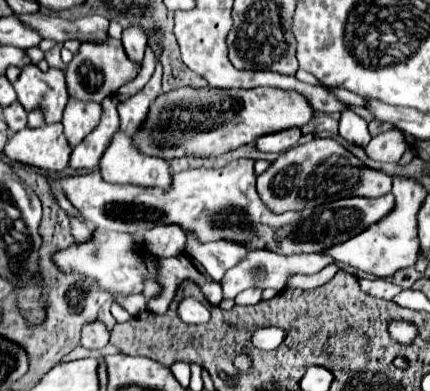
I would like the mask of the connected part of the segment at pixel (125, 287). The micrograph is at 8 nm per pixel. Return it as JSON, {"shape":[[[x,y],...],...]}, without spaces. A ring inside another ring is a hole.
{"shape":[[[95,231],[89,241],[73,243],[57,253],[53,253],[53,263],[63,273],[81,273],[97,283],[105,293],[113,299],[131,293],[143,293],[145,279],[157,281],[159,273],[159,259],[147,249],[143,237],[131,233],[115,233],[115,231]],[[143,249],[143,255],[141,255]]]}

